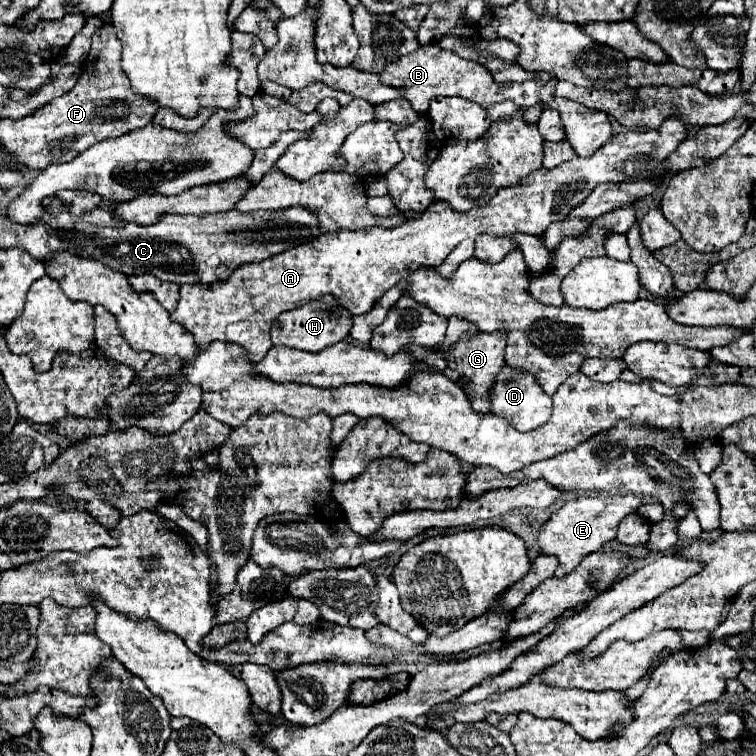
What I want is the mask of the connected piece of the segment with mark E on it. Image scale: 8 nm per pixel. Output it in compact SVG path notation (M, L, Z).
M598 495L598 497L578 497L574 501L566 501L552 519L544 525L544 531L540 531L540 547L546 555L556 555L560 559L560 565L556 569L556 577L564 577L570 573L588 553L598 551L608 541L616 539L616 531L620 521L638 511L644 505L642 495Z

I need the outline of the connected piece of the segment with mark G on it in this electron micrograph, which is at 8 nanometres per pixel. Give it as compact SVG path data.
M480 333L476 339L462 339L456 343L456 351L452 351L452 359L448 361L448 367L454 369L462 379L466 379L466 385L462 387L472 411L478 411L482 415L492 411L490 405L490 393L496 383L496 375L500 373L500 367L504 367L504 347L506 347L506 337L504 333Z

